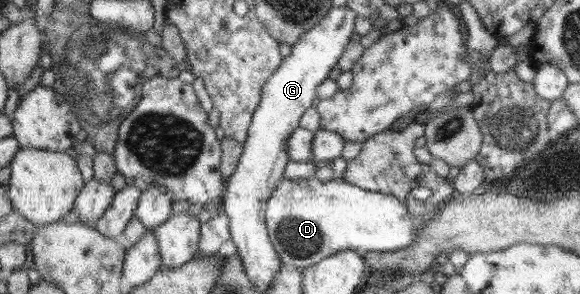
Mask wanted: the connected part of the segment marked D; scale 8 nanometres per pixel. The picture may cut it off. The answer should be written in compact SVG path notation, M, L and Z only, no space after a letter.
M316 176L296 181L282 178L267 199L265 209L268 236L274 250L278 253L281 264L300 270L314 266L322 259L346 250L360 253L386 252L410 247L413 241L418 239L419 230L414 228L413 219L405 203L394 194L366 191L343 178L322 182Z

